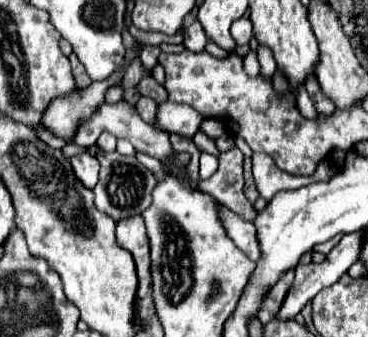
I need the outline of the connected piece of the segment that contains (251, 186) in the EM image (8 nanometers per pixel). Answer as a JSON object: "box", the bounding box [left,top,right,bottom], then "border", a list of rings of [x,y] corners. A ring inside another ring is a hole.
{"box":[245,160,259,202],"border":[[[245,160],[245,196],[249,198],[249,202],[255,202],[259,198],[259,192],[255,188],[255,180],[251,174],[251,160]]]}

